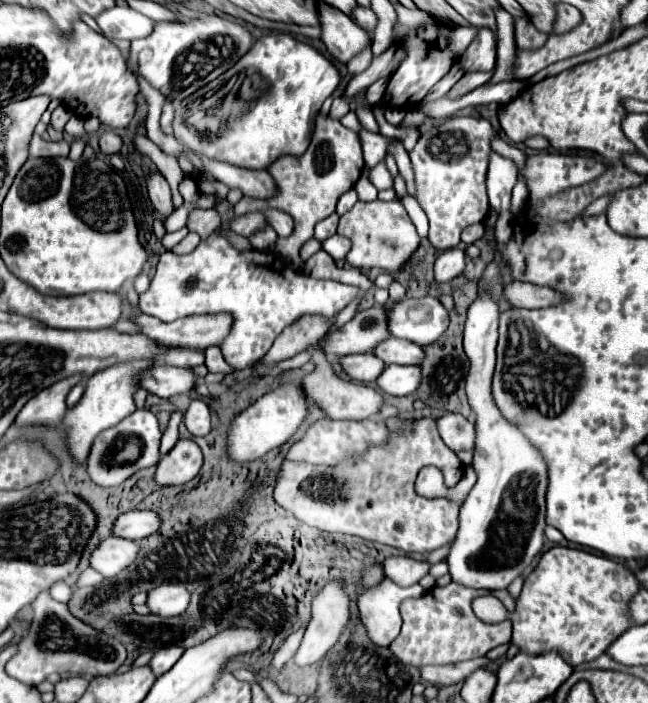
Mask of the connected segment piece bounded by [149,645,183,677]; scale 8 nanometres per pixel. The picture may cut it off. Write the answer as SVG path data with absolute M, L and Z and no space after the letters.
M179 645L163 647L163 649L159 649L159 651L153 655L153 659L151 659L149 665L151 665L153 673L159 677L159 675L167 673L167 671L179 661L181 655L183 655L183 647L179 647Z

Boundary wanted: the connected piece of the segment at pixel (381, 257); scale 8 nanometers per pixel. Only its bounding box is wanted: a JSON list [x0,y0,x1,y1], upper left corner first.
[337,199,421,271]

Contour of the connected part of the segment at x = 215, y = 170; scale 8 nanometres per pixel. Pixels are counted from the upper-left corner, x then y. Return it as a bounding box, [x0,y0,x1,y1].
[201,157,279,199]

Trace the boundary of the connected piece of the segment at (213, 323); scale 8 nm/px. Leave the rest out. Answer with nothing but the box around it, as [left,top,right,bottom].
[133,313,233,351]

